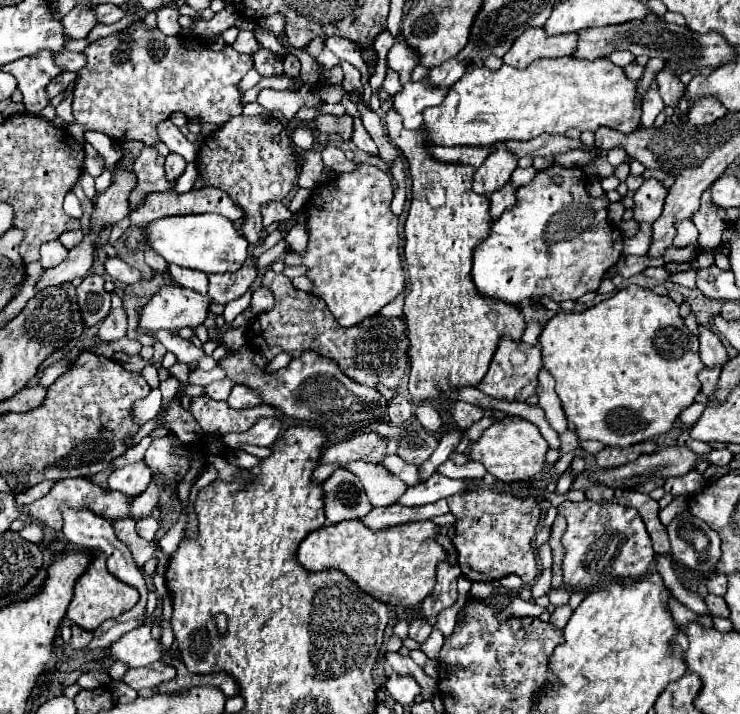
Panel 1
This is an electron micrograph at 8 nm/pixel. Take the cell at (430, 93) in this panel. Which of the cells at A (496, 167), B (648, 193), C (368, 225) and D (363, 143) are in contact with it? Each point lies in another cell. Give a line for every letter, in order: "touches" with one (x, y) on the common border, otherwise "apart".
A: apart
B: apart
C: apart
D: apart

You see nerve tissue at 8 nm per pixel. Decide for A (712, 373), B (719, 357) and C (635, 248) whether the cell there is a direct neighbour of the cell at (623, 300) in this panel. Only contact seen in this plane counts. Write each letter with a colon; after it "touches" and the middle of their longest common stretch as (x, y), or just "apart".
A: touches (699, 380)
B: touches (699, 353)
C: apart

